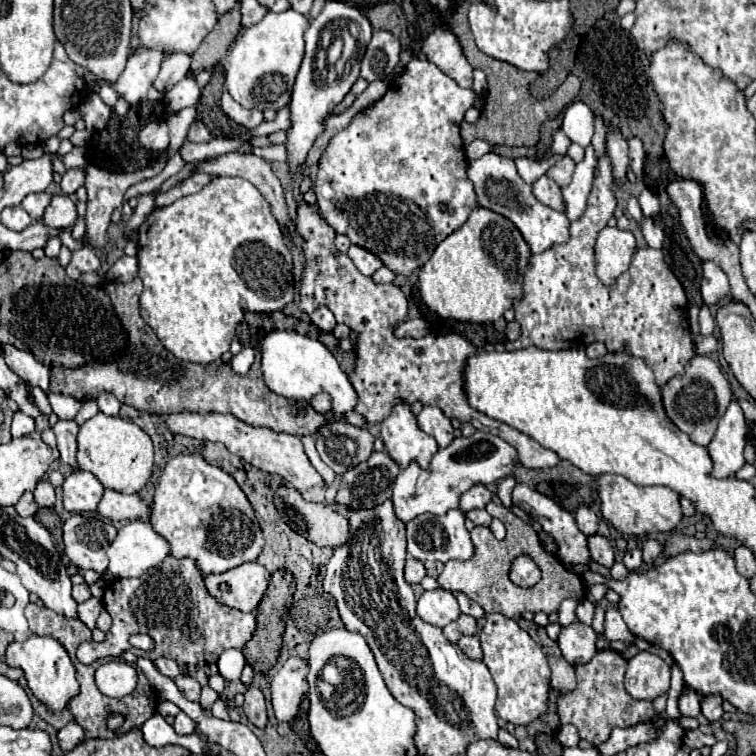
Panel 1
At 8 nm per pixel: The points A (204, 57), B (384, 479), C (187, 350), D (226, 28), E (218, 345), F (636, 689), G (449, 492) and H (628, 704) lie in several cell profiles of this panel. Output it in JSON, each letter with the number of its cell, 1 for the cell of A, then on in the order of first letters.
{"A":1,"B":2,"C":3,"D":1,"E":3,"F":4,"G":5,"H":6}

